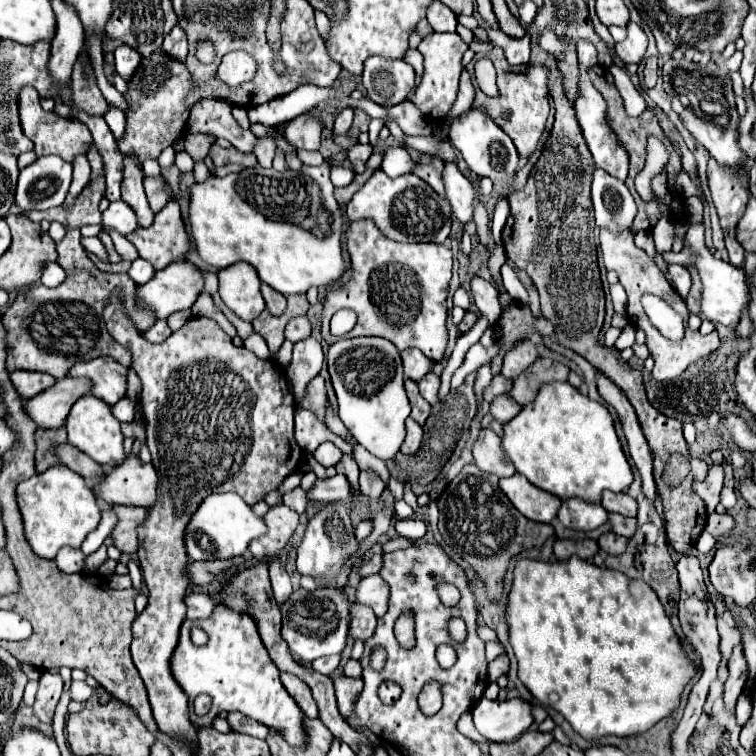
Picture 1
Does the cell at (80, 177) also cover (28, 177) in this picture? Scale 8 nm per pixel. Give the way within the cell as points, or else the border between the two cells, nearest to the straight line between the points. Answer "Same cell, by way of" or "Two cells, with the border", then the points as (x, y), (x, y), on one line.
Two cells, with the border (62, 206), (63, 202), (65, 201), (65, 198), (67, 197), (72, 182), (72, 163)

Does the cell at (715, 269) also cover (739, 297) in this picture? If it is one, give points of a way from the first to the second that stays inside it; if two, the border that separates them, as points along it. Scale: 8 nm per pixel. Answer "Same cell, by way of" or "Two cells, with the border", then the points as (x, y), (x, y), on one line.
Same cell, by way of (730, 283)

